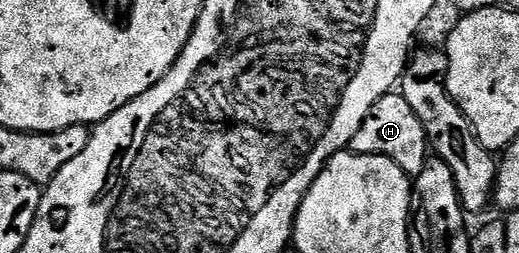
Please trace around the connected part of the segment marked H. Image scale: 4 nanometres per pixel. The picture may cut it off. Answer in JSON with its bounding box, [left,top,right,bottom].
[348,92,431,176]

